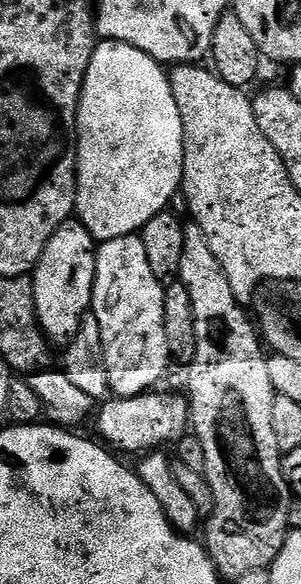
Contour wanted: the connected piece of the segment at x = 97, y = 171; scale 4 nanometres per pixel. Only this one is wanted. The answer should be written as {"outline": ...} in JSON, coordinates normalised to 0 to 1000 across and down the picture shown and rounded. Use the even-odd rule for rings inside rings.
{"outline":[[[336,68],[319,79],[299,101],[299,115],[286,122],[279,154],[266,158],[266,178],[252,195],[259,216],[259,247],[252,252],[252,365],[259,375],[299,396],[299,402],[342,416],[395,406],[435,406],[462,401],[512,368],[548,363],[571,344],[571,336],[595,332],[611,307],[611,226],[605,224],[605,197],[591,197],[591,176],[578,176],[571,144],[558,140],[558,125],[548,113],[515,104],[498,94],[458,87],[402,70]]]}

